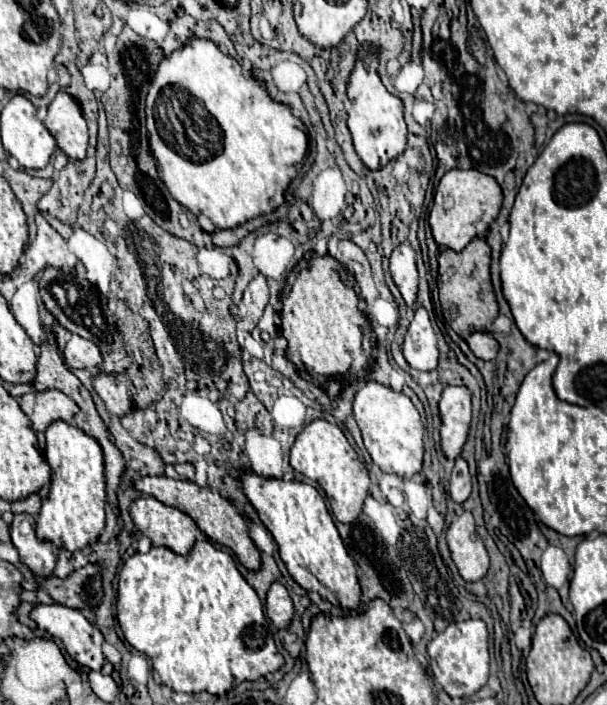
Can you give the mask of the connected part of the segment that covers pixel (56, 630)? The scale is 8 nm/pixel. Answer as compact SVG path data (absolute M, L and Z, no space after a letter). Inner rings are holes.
M36 603L34 609L30 611L30 619L36 621L38 629L42 631L50 631L52 637L60 639L66 649L68 649L68 655L78 661L80 665L92 669L92 671L100 671L100 667L104 665L104 655L102 655L102 643L104 643L104 635L100 633L100 629L90 623L78 609L70 609L66 605L60 605L60 603L52 603L52 605L42 605L42 603Z

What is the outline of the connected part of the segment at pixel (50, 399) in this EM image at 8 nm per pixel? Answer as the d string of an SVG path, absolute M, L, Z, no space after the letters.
M62 391L28 393L20 397L20 407L28 415L36 431L46 431L46 427L58 419L74 423L74 415L78 413L78 405Z

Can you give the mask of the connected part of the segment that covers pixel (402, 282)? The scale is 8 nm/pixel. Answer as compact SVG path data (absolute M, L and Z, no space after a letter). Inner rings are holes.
M402 243L392 251L390 273L406 305L414 307L416 293L418 293L418 271L414 263L414 249L408 243Z

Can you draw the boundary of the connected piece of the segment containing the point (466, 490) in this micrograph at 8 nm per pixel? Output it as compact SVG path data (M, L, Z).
M458 457L450 477L450 497L456 503L464 503L470 497L470 491L472 491L472 479L468 473L468 465L462 457Z

